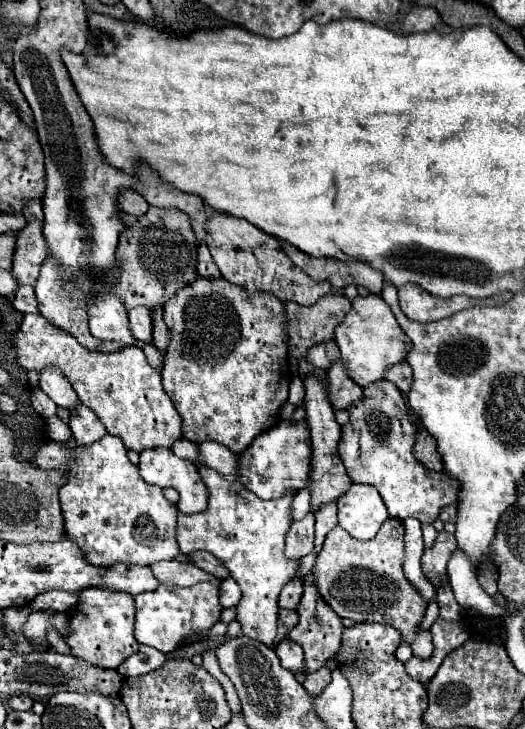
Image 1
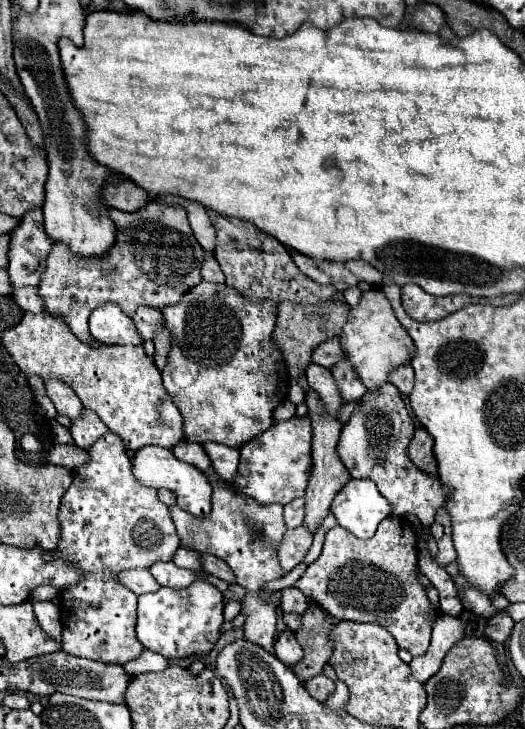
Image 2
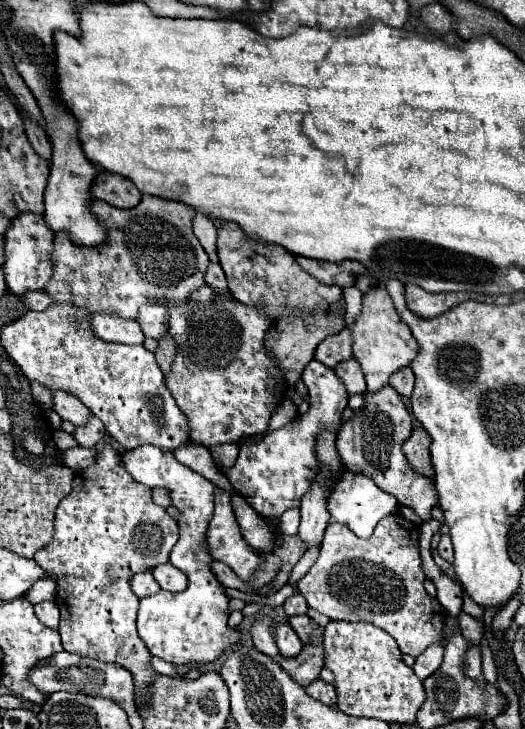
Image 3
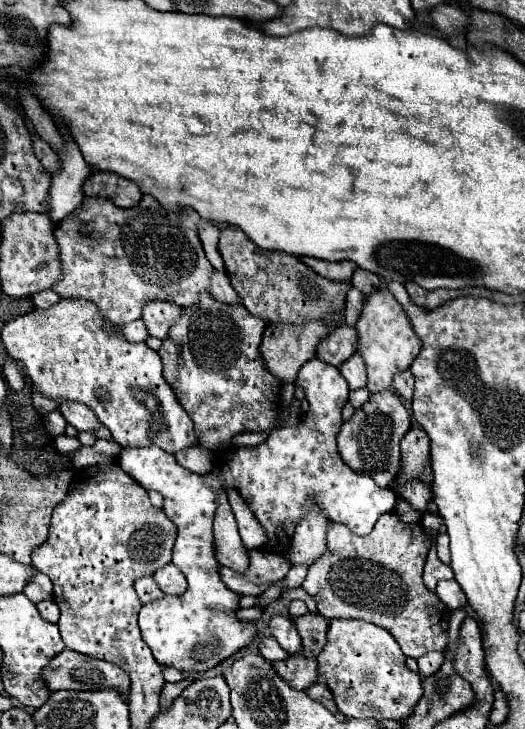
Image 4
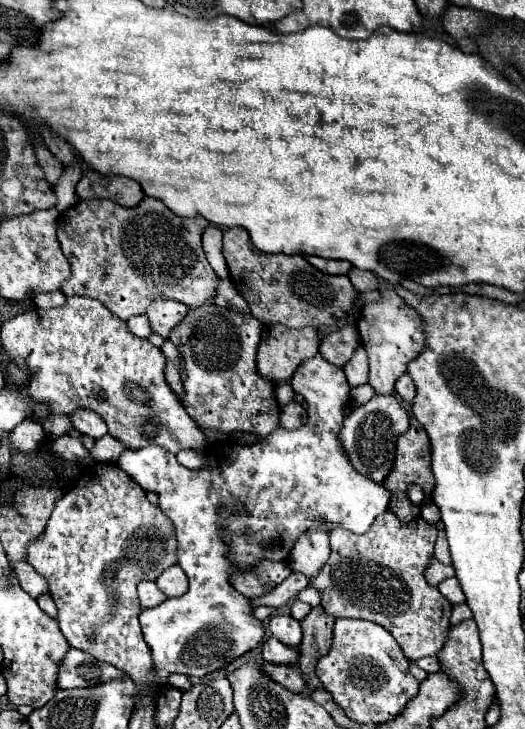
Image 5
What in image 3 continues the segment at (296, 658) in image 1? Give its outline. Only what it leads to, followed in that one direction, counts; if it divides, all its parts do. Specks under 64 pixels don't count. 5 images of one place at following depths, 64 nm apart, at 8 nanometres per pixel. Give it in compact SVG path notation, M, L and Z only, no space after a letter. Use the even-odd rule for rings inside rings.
M278 624L276 626L276 644L278 644L278 650L280 650L282 658L294 658L302 650L300 638L296 636L296 632L292 632L292 628L288 624Z

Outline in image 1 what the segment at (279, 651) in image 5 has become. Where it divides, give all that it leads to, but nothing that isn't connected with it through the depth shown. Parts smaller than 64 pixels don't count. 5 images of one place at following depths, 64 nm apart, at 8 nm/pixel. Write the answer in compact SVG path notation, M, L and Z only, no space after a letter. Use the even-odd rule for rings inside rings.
M200 466L198 470L210 492L208 508L200 514L178 514L176 538L180 552L190 554L206 550L228 568L230 576L242 590L242 598L236 606L236 620L240 622L242 634L272 646L276 638L278 594L300 568L300 560L286 558L284 552L284 540L292 526L290 512L296 492L290 490L276 500L262 500L240 482L240 474L226 478L208 466Z

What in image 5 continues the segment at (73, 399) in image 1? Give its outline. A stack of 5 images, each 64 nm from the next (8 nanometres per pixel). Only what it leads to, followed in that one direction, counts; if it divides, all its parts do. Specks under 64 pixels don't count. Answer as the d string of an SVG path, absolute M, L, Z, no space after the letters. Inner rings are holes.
M92 410L74 412L74 414L70 414L70 420L72 420L72 426L78 432L88 434L94 440L98 440L98 438L102 438L102 436L108 434L108 428L106 428L104 420L100 420L100 416L96 416L96 412L92 412Z

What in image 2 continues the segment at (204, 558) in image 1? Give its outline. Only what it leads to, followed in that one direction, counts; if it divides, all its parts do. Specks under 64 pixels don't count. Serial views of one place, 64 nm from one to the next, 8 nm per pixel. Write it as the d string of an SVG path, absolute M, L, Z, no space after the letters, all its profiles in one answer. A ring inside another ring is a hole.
M200 554L200 564L202 564L202 570L204 572L208 572L208 574L212 574L216 578L222 578L228 584L230 582L236 582L232 570L228 568L228 564L224 560L220 560L220 558L212 556L212 554Z

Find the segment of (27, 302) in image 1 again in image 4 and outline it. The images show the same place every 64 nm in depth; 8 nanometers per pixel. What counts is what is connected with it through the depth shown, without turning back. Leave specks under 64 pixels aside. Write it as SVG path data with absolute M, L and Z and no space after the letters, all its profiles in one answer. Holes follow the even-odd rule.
M44 290L44 292L38 292L36 296L32 296L32 302L36 308L50 308L52 304L56 304L60 298L52 292L52 290Z

